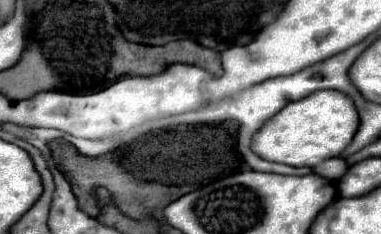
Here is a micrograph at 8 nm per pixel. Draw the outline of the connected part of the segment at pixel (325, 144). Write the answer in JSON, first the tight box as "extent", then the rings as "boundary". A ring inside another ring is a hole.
{"extent":[250,91,358,167],"boundary":[[[316,91],[306,99],[288,103],[276,117],[268,119],[268,123],[254,133],[250,149],[266,161],[286,163],[292,167],[314,167],[316,163],[344,151],[356,129],[358,113],[346,95],[340,95],[338,91]]]}

